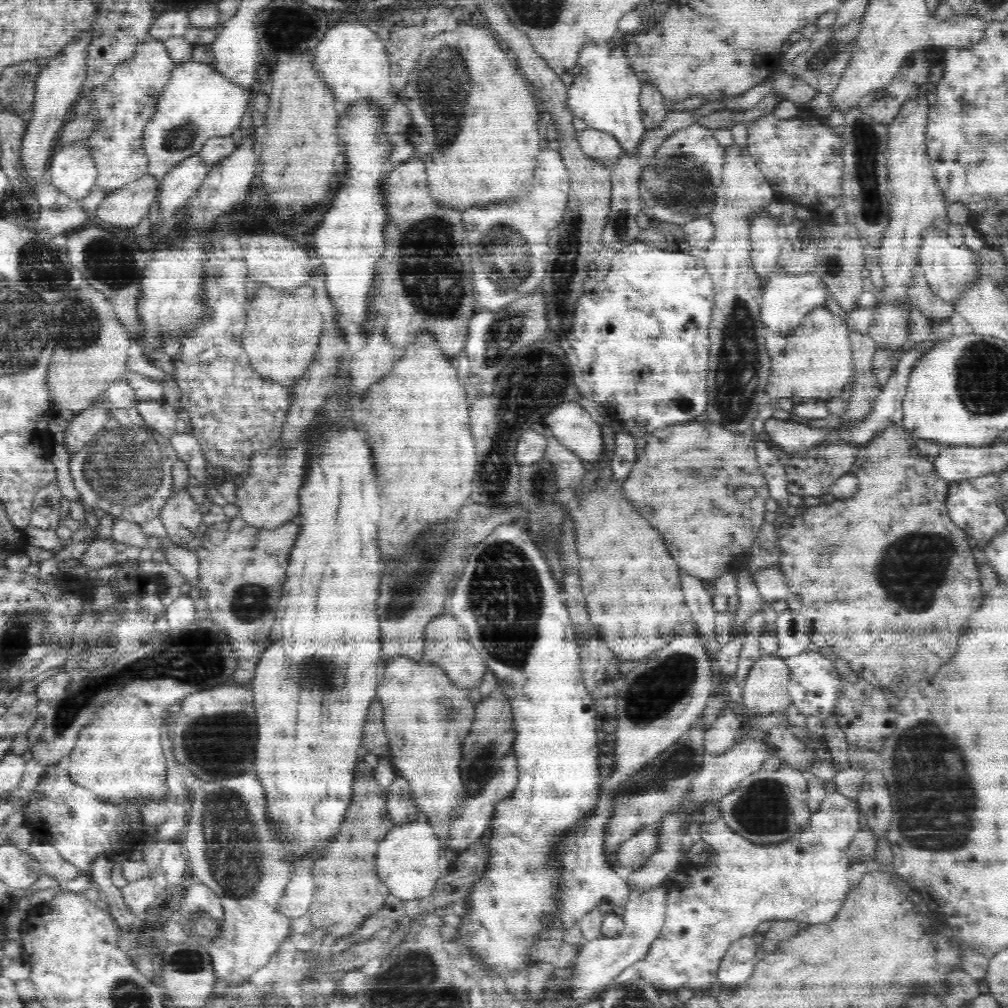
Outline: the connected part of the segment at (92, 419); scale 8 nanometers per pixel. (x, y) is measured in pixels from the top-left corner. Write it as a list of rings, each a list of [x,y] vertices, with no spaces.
[[[89,408],[89,410],[84,410],[74,416],[65,430],[64,440],[62,440],[62,446],[64,446],[69,460],[82,452],[86,443],[105,423],[105,418],[105,412],[98,408]]]

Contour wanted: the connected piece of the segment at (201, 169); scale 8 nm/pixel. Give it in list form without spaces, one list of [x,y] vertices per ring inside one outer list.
[[[200,152],[190,153],[183,159],[168,172],[160,185],[160,208],[170,214],[182,210],[185,200],[196,192],[209,170],[209,164]]]

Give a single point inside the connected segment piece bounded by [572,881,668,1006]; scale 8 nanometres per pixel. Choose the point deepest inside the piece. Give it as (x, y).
(599, 959)

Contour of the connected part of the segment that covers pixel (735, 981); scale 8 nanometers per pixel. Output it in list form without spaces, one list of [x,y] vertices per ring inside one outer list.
[[[745,936],[729,945],[717,968],[717,980],[722,986],[746,984],[754,970],[754,956],[758,945],[758,936]]]

